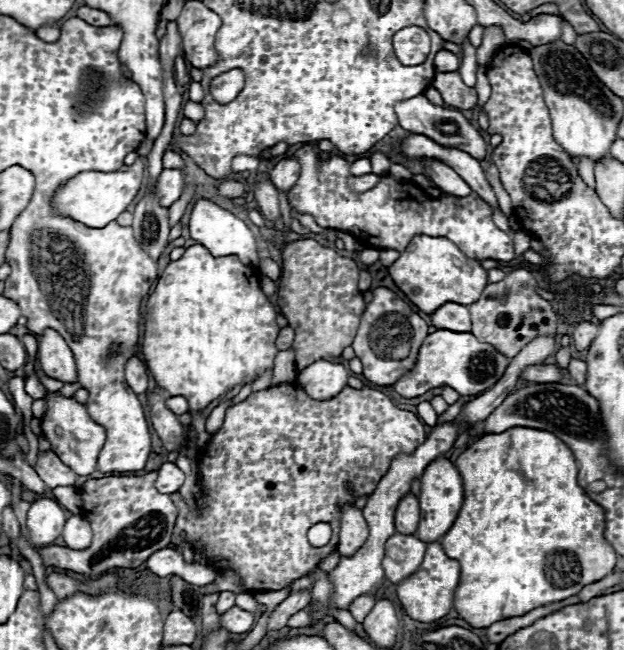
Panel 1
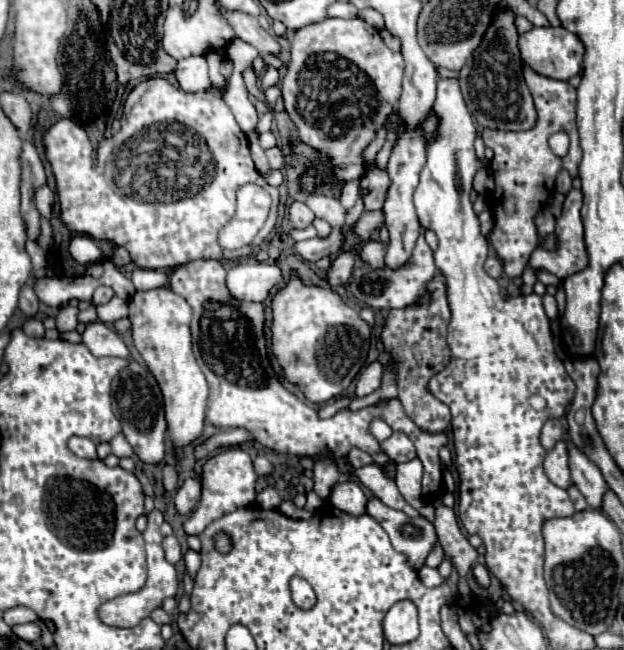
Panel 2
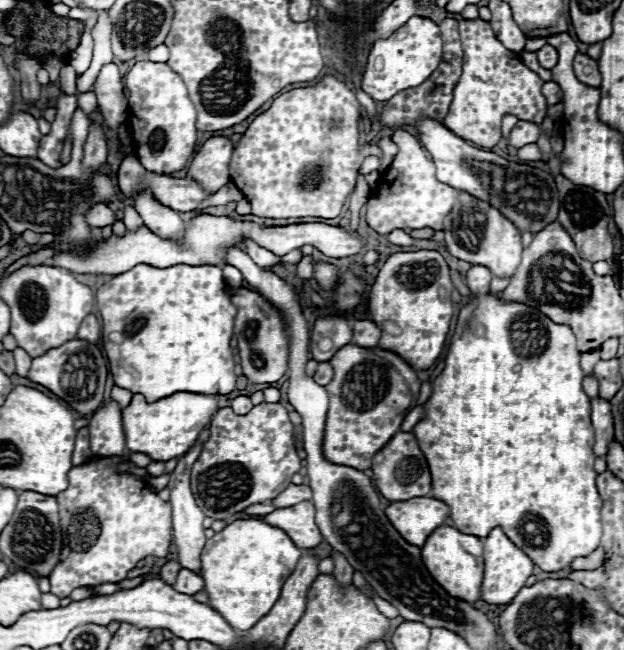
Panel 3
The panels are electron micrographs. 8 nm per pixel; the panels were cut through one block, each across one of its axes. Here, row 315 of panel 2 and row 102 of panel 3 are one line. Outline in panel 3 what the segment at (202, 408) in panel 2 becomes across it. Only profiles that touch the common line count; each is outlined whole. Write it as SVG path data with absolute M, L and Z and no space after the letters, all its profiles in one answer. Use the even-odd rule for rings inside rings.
M136 62L126 74L126 90L130 100L128 124L136 142L140 164L154 174L172 174L186 166L196 146L196 110L188 98L186 86L178 74L166 64Z

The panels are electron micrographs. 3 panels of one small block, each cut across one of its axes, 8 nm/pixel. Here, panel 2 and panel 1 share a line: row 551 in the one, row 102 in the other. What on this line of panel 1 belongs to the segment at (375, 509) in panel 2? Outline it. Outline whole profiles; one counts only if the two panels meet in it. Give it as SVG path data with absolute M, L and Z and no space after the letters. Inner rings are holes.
M418 94L410 100L396 102L394 110L396 110L398 122L404 130L408 130L412 134L426 134L428 138L434 138L434 142L438 142L440 146L462 146L462 150L466 150L468 154L474 154L474 158L478 158L478 160L482 160L486 156L486 142L480 136L480 130L474 128L468 122L468 118L464 118L464 114L458 110L434 106L424 94Z

